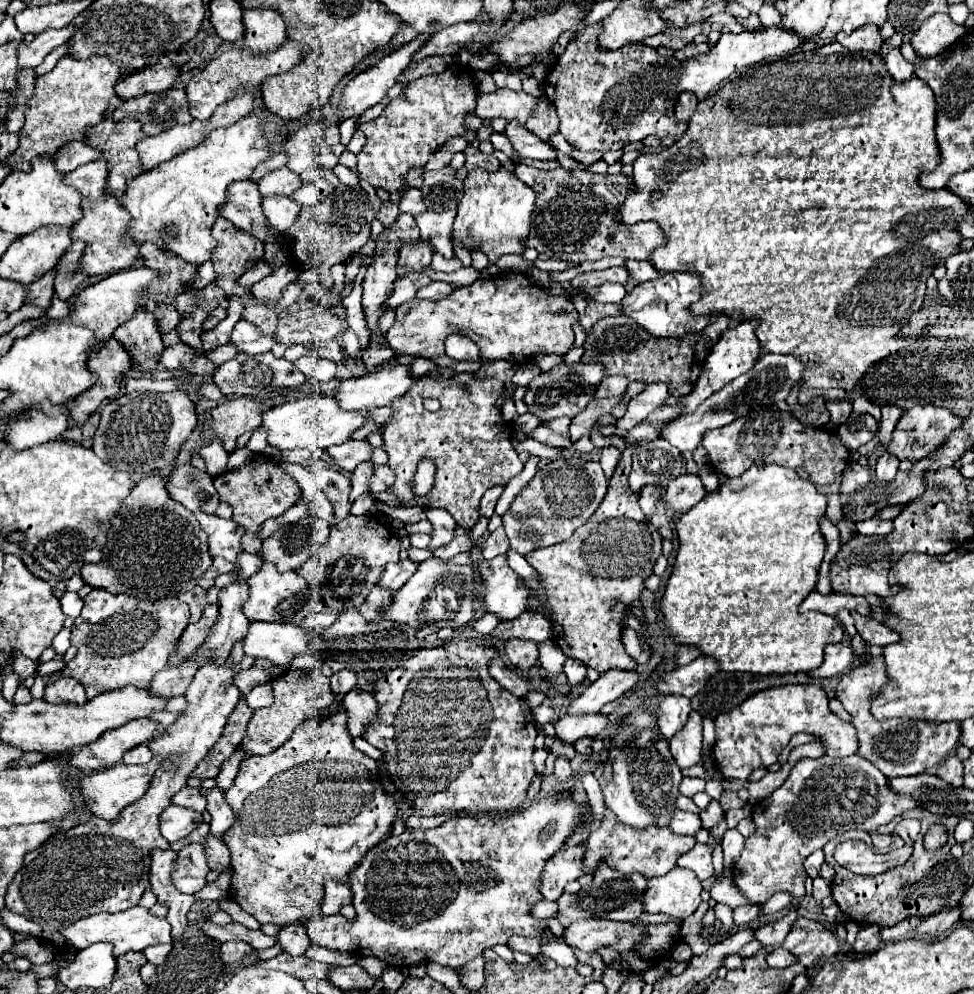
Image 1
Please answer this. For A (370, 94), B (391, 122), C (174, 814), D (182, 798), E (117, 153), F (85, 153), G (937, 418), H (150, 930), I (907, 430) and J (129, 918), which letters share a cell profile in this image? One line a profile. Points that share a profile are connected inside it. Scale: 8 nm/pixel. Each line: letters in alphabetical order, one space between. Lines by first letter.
A
B
C
D
E
F
G I
H J

